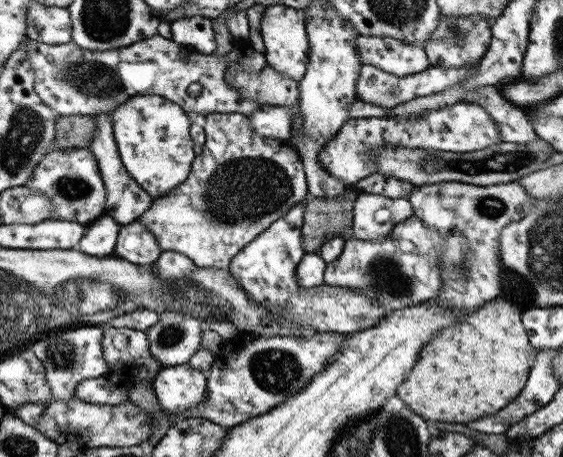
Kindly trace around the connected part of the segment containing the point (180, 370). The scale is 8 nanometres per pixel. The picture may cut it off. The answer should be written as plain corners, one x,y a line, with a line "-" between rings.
188,363
165,366
152,381
160,407
169,414
195,408
206,395
205,374
191,368

